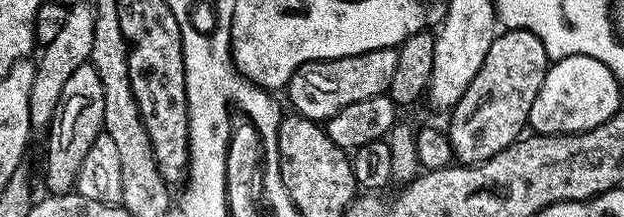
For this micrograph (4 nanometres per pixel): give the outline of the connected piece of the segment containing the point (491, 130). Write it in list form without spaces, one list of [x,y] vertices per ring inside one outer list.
[[[505,29],[493,36],[491,49],[487,49],[487,57],[483,57],[483,65],[479,65],[479,73],[475,73],[471,85],[467,85],[467,93],[463,93],[448,116],[449,143],[462,164],[487,161],[522,138],[531,105],[539,93],[539,85],[545,83],[550,66],[547,49],[543,49],[543,41],[539,41],[535,33]]]

